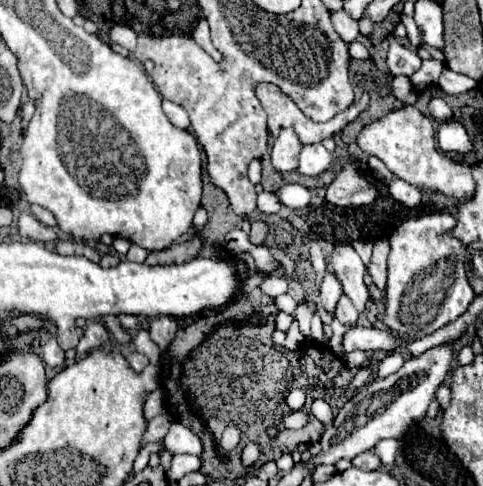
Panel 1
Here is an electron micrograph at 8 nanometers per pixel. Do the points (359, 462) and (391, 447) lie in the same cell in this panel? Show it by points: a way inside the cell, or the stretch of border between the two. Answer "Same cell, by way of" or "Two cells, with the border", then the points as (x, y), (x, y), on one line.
Two cells, with the border (373, 449), (379, 455), (383, 468)

